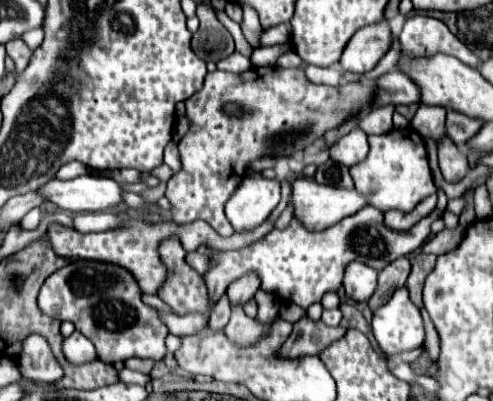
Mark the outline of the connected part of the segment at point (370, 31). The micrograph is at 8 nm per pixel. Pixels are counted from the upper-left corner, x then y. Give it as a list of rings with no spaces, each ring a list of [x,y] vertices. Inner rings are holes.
[[[381,21],[381,25],[365,25],[365,29],[359,29],[353,35],[353,41],[345,47],[345,53],[341,55],[339,67],[343,73],[367,73],[371,71],[379,59],[391,49],[393,43],[393,31],[389,21]]]

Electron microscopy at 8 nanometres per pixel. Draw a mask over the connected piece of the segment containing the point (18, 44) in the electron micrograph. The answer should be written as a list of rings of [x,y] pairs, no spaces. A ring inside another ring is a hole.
[[[17,39],[17,41],[9,41],[9,43],[5,43],[5,47],[7,47],[7,55],[15,61],[15,71],[19,73],[19,71],[23,71],[25,67],[27,67],[27,63],[29,63],[29,59],[31,59],[31,49],[25,45],[25,41],[23,39]]]

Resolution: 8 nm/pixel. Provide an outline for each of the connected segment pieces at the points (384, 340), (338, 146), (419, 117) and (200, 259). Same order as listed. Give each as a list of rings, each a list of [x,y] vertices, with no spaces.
[[[405,287],[373,313],[373,335],[387,358],[397,359],[401,353],[423,345],[423,319]]]
[[[363,129],[349,131],[335,145],[329,147],[331,159],[347,167],[363,161],[367,157],[367,151],[369,151],[369,145],[367,145],[367,135]]]
[[[421,103],[411,121],[411,127],[417,133],[421,133],[423,137],[431,137],[431,139],[439,141],[439,137],[443,137],[443,133],[445,133],[445,115],[447,115],[447,109]]]
[[[195,251],[195,253],[189,253],[186,257],[187,263],[191,265],[199,275],[205,275],[205,269],[209,269],[209,257],[205,257],[203,251]]]

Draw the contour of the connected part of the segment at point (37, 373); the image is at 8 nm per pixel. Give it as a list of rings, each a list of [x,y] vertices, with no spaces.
[[[31,337],[25,341],[25,347],[19,359],[19,371],[25,379],[57,381],[61,375],[61,365],[53,357],[43,337]]]

